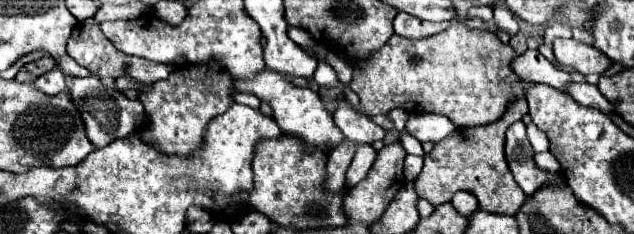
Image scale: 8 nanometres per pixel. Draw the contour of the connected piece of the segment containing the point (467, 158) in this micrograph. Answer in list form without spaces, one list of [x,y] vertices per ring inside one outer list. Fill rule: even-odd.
[[[527,101],[519,103],[515,111],[507,111],[503,119],[471,129],[457,129],[453,135],[435,143],[433,151],[425,155],[425,165],[419,177],[415,179],[415,191],[419,197],[427,199],[431,205],[441,205],[451,201],[457,191],[469,191],[477,197],[479,209],[501,215],[515,215],[525,201],[523,191],[515,183],[505,155],[503,155],[503,139],[505,131],[511,123],[521,119],[527,113]]]

